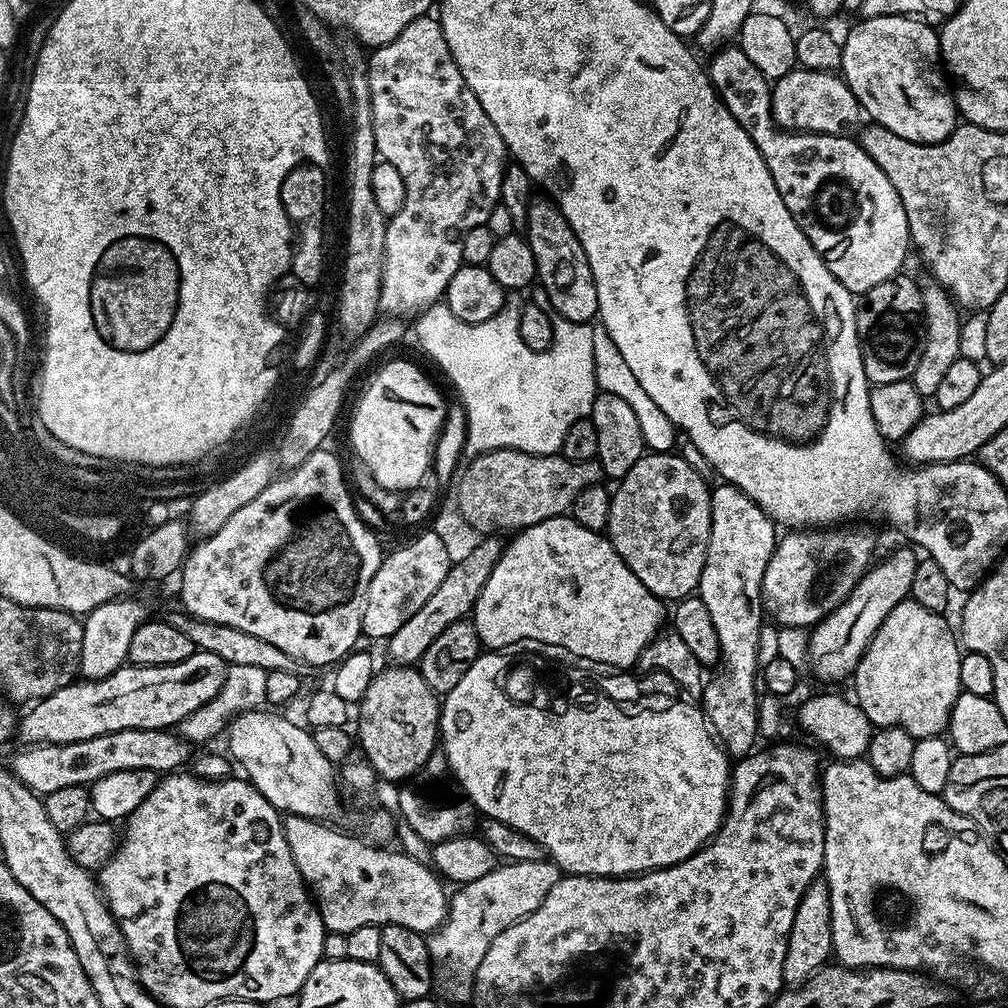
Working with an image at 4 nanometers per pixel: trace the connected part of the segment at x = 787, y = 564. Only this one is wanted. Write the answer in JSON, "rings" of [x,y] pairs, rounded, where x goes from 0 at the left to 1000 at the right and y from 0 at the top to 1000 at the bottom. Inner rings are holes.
{"rings":[[[849,522],[786,526],[773,533],[760,562],[756,588],[761,610],[771,620],[805,624],[839,597],[870,551],[868,530],[861,524],[845,523]]]}

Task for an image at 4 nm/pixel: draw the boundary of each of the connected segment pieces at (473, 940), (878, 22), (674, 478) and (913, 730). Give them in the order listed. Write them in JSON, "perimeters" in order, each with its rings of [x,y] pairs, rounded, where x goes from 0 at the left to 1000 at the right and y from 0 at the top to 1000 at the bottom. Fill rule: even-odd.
{"perimeters":[[[[547,852],[518,855],[493,856],[486,867],[474,871],[465,877],[457,877],[446,889],[444,910],[437,916],[432,925],[424,926],[425,941],[429,951],[429,979],[438,993],[445,992],[448,996],[460,996],[469,991],[472,983],[474,958],[486,942],[486,935],[518,911],[525,909],[538,895],[542,887],[550,883],[557,873],[558,866]]],[[[872,16],[862,20],[854,19],[852,23],[850,28],[842,30],[841,37],[836,37],[832,70],[841,82],[841,88],[851,97],[854,108],[860,114],[862,111],[868,122],[891,133],[891,137],[912,143],[933,143],[948,128],[950,112],[948,96],[935,66],[930,29],[908,16]]],[[[667,448],[641,450],[610,481],[605,498],[605,518],[601,531],[609,546],[629,565],[631,572],[656,595],[670,597],[686,591],[694,582],[696,565],[700,558],[700,546],[704,538],[704,514],[706,490],[701,480],[677,453]]],[[[904,593],[879,609],[879,617],[875,617],[871,629],[867,629],[847,668],[847,693],[869,722],[894,722],[910,732],[931,730],[939,723],[944,701],[954,686],[950,669],[954,643],[945,620],[943,623],[937,614],[934,608],[919,605],[919,601],[911,601]]]]}

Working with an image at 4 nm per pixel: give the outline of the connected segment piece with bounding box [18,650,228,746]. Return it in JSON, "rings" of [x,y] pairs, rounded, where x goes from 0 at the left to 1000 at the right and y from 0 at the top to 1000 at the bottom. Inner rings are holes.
{"rings":[[[195,645],[185,657],[173,661],[124,661],[100,675],[80,674],[62,681],[45,694],[35,695],[29,706],[19,711],[18,734],[24,740],[68,738],[130,722],[174,723],[220,685],[225,664],[216,649]]]}

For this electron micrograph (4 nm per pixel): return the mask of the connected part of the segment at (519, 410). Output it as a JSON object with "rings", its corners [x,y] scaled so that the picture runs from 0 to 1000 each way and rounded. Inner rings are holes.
{"rings":[[[438,300],[412,314],[414,339],[421,344],[422,351],[448,376],[456,392],[455,400],[464,414],[460,448],[465,453],[477,452],[480,448],[489,448],[495,444],[509,444],[531,452],[553,451],[562,435],[562,427],[565,427],[569,419],[587,412],[587,404],[593,392],[587,321],[574,321],[552,313],[551,341],[541,349],[531,349],[522,343],[522,339],[518,339],[518,331],[514,327],[516,308],[515,301],[504,300],[498,308],[494,308],[494,312],[490,312],[490,315],[467,321],[458,319],[458,315],[450,313],[443,301]]]}

